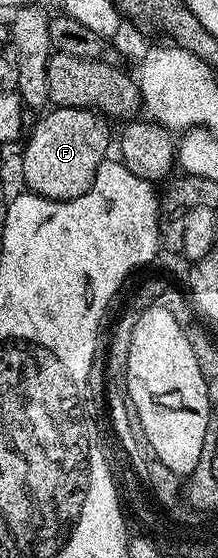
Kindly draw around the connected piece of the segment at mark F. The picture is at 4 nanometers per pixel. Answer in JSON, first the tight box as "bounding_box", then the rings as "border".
{"bounding_box":[23,107,113,199],"border":[[[55,107],[51,112],[40,121],[35,127],[35,132],[31,135],[31,140],[27,143],[27,148],[23,151],[23,179],[27,182],[26,190],[36,195],[44,195],[47,199],[72,199],[73,197],[81,197],[84,193],[95,184],[95,174],[97,169],[108,158],[107,146],[112,146],[113,135],[111,139],[111,131],[107,128],[108,120],[102,114],[96,113],[94,110],[85,107]]]}

